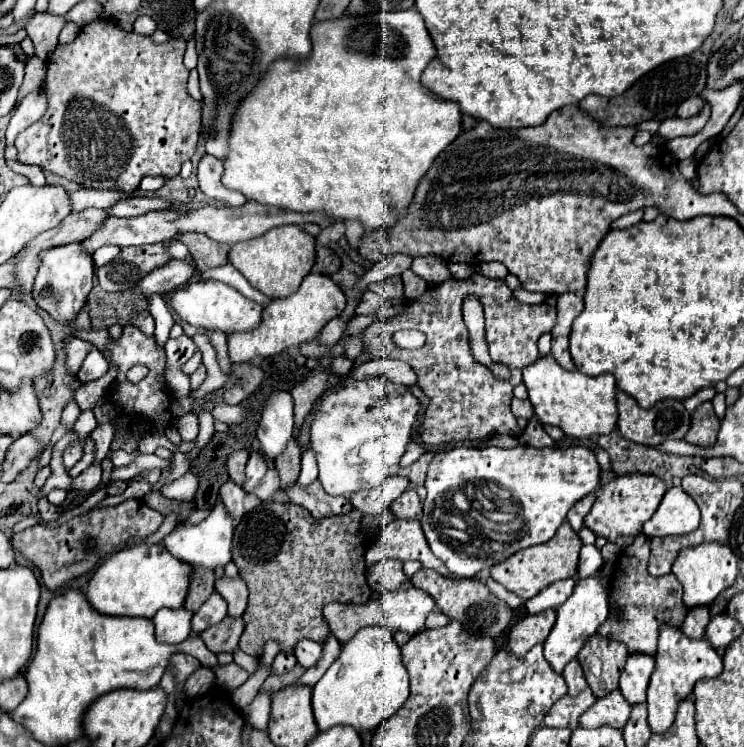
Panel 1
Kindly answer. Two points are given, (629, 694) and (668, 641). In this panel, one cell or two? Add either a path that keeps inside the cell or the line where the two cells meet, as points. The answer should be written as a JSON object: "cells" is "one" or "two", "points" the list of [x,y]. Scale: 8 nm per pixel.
{"cells":"two","points":[[647,702],[648,685],[650,682],[650,677],[652,676],[655,667],[654,656]]}

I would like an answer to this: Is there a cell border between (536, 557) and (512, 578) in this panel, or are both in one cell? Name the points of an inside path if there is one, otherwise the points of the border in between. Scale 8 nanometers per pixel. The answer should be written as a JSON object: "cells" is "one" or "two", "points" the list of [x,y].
{"cells":"one","points":[[524,569]]}

